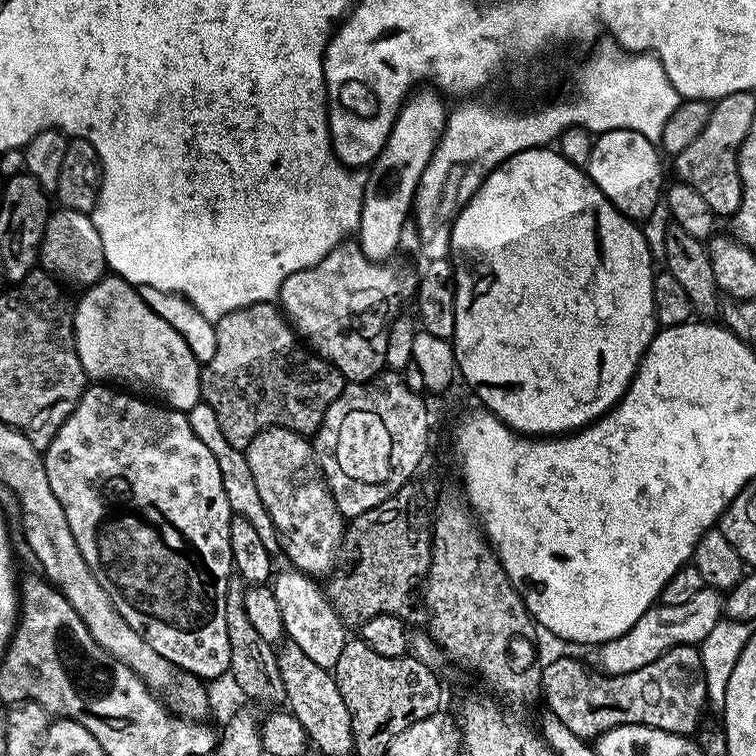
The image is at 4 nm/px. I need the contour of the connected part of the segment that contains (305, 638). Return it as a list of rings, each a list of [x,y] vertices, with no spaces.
[[[287,570],[280,577],[275,577],[271,585],[274,598],[278,598],[278,607],[282,609],[282,622],[287,639],[293,644],[302,646],[303,652],[318,666],[332,670],[338,662],[346,643],[346,625],[328,601],[325,589],[320,588],[315,579],[308,573],[299,570]]]

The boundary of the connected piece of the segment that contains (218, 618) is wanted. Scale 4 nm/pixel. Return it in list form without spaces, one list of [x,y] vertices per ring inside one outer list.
[[[104,382],[89,383],[78,406],[70,414],[70,418],[62,422],[50,446],[43,449],[46,478],[50,478],[50,490],[54,490],[54,498],[62,502],[66,522],[70,522],[70,534],[74,534],[74,542],[78,542],[78,550],[82,550],[82,558],[86,558],[86,566],[90,566],[94,578],[98,578],[102,590],[110,594],[110,602],[114,602],[118,614],[122,614],[124,621],[181,673],[192,678],[199,678],[204,682],[216,680],[223,672],[225,675],[232,666],[230,634],[226,630],[226,590],[228,589],[228,578],[234,572],[230,548],[230,526],[234,513],[230,502],[227,501],[225,487],[222,486],[222,475],[218,470],[218,462],[212,451],[207,448],[206,442],[202,442],[202,438],[194,434],[185,413],[161,406],[156,402],[149,402],[139,395],[136,395],[137,397],[127,396],[124,392],[115,392],[112,388],[115,387]]]

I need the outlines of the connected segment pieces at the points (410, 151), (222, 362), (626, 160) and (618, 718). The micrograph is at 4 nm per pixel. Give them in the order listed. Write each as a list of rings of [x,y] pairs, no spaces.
[[[424,90],[413,91],[404,101],[396,121],[392,124],[386,146],[372,161],[367,173],[358,243],[366,256],[377,262],[393,259],[392,255],[404,236],[404,223],[407,220],[409,223],[414,212],[416,188],[448,122],[449,109],[444,108],[445,101],[441,93],[436,90],[420,91]]]
[[[272,302],[251,304],[226,314],[215,321],[215,325],[218,347],[214,350],[214,358],[200,369],[200,399],[214,410],[226,442],[245,450],[255,436],[268,427],[284,427],[303,434],[318,431],[326,410],[330,410],[330,402],[342,394],[346,381],[330,361],[323,360],[302,343],[283,311]]]
[[[612,130],[599,133],[594,139],[590,152],[590,161],[585,164],[585,171],[595,185],[603,192],[603,196],[625,217],[633,222],[643,222],[660,203],[664,185],[662,186],[661,153],[648,138],[634,130]]]
[[[679,644],[677,648],[663,652],[654,662],[642,666],[642,670],[600,679],[604,680],[592,680],[591,674],[576,660],[552,660],[548,665],[543,665],[540,673],[542,700],[548,703],[547,711],[566,722],[566,726],[570,726],[570,730],[574,730],[574,734],[583,740],[595,741],[597,736],[623,724],[641,724],[686,737],[691,737],[701,727],[700,715],[706,712],[708,694],[699,647]]]

